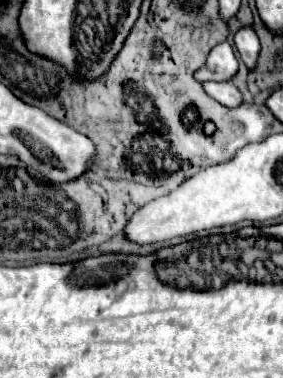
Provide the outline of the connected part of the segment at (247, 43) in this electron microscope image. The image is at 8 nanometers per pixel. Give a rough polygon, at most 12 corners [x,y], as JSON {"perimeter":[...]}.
{"perimeter":[[253,28],[235,34],[241,60],[253,70],[261,50]]}

